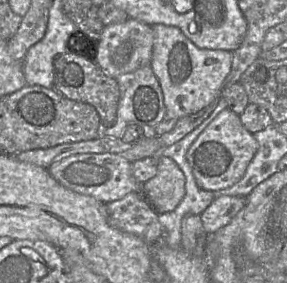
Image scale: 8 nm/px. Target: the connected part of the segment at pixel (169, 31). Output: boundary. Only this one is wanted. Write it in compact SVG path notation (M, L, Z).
M154 24L151 26L154 33L153 53L151 59L152 70L157 77L164 98L166 114L182 118L194 114L210 105L221 95L224 80L232 65L232 52L222 49L198 48L183 32L175 26Z

